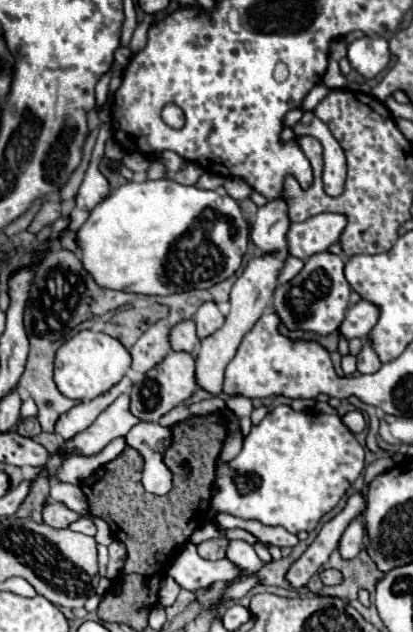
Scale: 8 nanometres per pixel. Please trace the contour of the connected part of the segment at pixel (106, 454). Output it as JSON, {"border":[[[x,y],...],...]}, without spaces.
{"border":[[[117,437],[115,441],[111,441],[101,453],[97,455],[69,455],[69,459],[59,461],[57,465],[47,469],[47,475],[51,481],[63,481],[63,483],[81,483],[83,479],[87,479],[89,475],[93,475],[99,467],[103,467],[105,463],[113,461],[117,455],[123,453],[123,449],[127,447],[125,437]]]}

